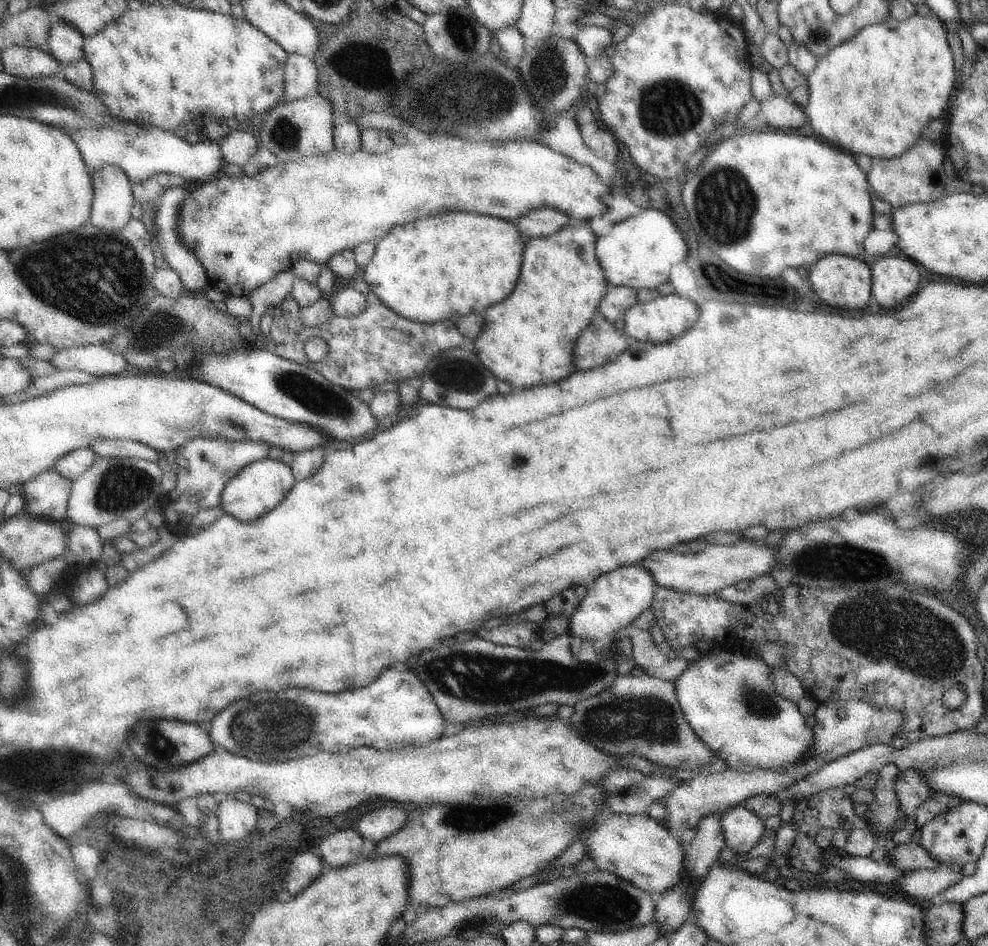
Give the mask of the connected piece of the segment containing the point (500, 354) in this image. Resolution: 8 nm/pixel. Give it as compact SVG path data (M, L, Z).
M584 221L580 226L568 224L552 236L536 237L526 242L528 246L524 250L522 270L514 292L502 304L488 310L490 332L486 324L480 338L474 341L474 352L496 378L508 380L518 388L530 388L558 382L572 372L576 338L592 322L609 285L595 253L598 237L591 229L590 221Z

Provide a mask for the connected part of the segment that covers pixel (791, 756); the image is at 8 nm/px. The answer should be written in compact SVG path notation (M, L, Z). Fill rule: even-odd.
M719 649L690 662L688 668L673 682L678 704L692 730L733 771L752 772L759 768L791 767L803 759L813 745L815 733L811 722L804 720L798 711L798 704L782 698L772 687L772 678L768 675L772 672L756 654Z

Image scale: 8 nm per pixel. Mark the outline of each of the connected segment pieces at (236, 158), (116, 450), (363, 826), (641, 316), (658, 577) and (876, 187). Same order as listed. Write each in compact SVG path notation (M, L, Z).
M242 129L232 130L219 142L224 164L230 162L242 167L256 154L259 145L260 142L254 135Z
M128 439L100 441L92 445L91 449L100 457L109 457L110 459L130 456L130 458L142 458L142 460L148 460L148 462L158 462L157 450L138 441Z
M382 807L366 813L358 823L358 832L376 844L396 834L407 823L406 807Z
M676 293L663 297L655 295L652 301L636 303L627 310L624 316L624 336L634 338L638 342L668 344L676 336L682 336L684 332L688 332L688 328L692 328L692 324L696 324L696 320L700 316L698 304L699 301L681 297Z
M744 538L732 545L718 545L708 542L704 552L692 553L690 550L654 552L642 560L638 566L647 570L658 587L673 590L677 593L694 593L709 595L719 592L722 588L735 585L741 580L752 582L762 574L768 575L775 568L777 546L768 549L764 542L754 542Z
M919 141L914 145L914 148L909 148L908 152L901 157L884 160L874 158L874 160L872 160L872 170L870 170L870 174L866 176L868 182L870 182L870 191L883 201L891 204L894 209L899 209L911 204L937 201L940 197L944 196L946 185L949 183L949 177L944 173L944 166L942 164L942 160L944 160L945 156L942 145L944 145L944 143L941 141L934 143Z

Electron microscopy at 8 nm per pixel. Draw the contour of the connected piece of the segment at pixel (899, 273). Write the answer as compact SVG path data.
M880 257L870 268L872 296L882 308L894 310L918 292L920 272L908 257Z

